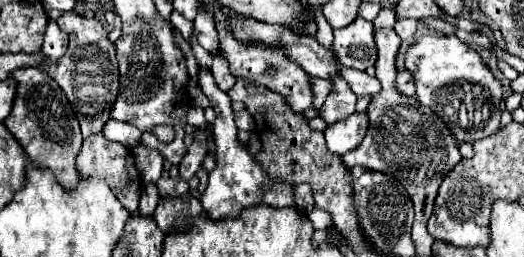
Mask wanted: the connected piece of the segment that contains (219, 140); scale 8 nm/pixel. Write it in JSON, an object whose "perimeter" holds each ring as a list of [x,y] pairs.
{"perimeter":[[[201,69],[199,73],[199,87],[201,91],[209,97],[217,119],[213,123],[213,139],[217,145],[217,165],[215,169],[209,173],[209,181],[207,181],[207,189],[201,195],[201,205],[205,209],[205,213],[209,215],[209,219],[217,221],[217,219],[229,219],[229,217],[237,217],[245,207],[251,205],[271,205],[271,207],[295,207],[293,201],[293,185],[289,185],[287,181],[273,181],[273,177],[269,177],[261,165],[257,165],[257,159],[247,151],[245,145],[239,143],[237,139],[237,127],[233,121],[233,109],[231,109],[231,99],[227,93],[223,93],[213,75],[205,69]]]}

